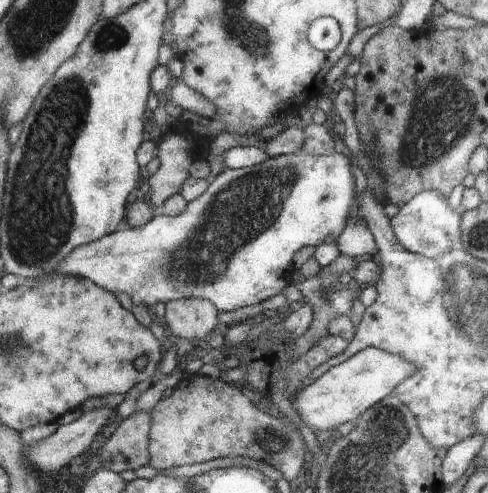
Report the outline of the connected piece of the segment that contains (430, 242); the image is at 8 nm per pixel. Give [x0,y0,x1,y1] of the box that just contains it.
[390,190,462,258]

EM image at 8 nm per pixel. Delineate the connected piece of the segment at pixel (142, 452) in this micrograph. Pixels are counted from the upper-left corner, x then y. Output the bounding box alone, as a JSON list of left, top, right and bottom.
[99,411,152,473]

